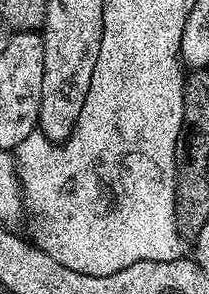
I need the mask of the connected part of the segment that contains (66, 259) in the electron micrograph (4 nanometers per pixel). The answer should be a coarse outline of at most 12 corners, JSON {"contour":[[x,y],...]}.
{"contour":[[102,29],[78,126],[16,148],[37,246],[179,258],[181,35]]}

